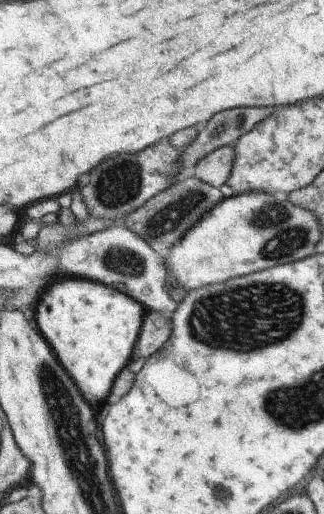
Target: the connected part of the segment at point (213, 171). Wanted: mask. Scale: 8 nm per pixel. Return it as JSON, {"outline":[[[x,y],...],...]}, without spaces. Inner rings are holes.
{"outline":[[[227,145],[214,150],[205,158],[199,161],[199,164],[192,171],[201,180],[219,188],[223,184],[228,184],[231,173],[234,170],[236,159],[236,148],[234,145]]]}

